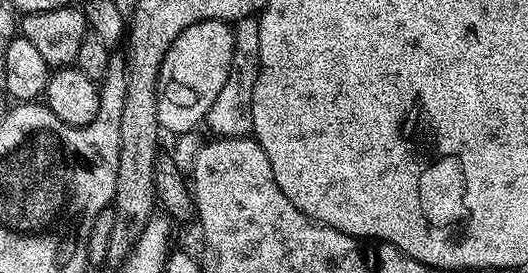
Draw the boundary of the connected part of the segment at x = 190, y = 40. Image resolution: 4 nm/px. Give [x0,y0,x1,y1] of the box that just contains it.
[157,21,234,135]

